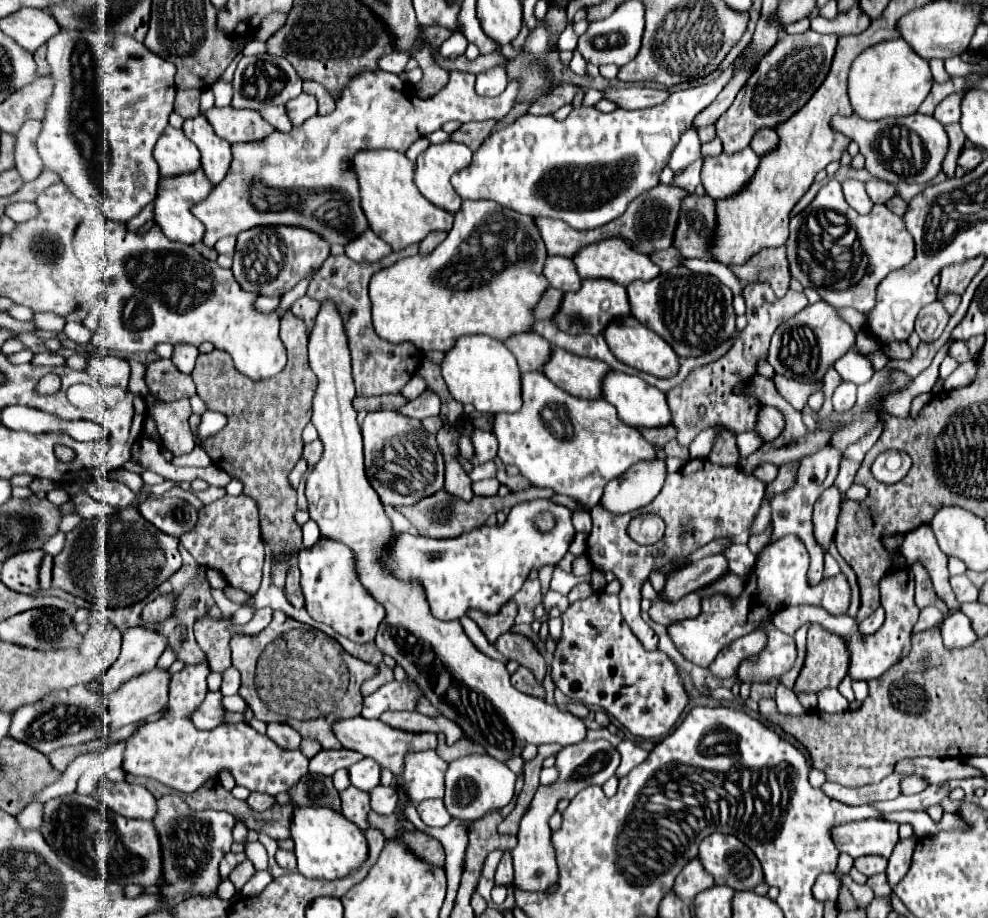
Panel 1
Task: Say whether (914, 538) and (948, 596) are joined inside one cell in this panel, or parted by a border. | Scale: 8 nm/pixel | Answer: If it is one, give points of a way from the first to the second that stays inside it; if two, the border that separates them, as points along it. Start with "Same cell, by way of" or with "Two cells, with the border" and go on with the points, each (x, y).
Same cell, by way of (938, 563)

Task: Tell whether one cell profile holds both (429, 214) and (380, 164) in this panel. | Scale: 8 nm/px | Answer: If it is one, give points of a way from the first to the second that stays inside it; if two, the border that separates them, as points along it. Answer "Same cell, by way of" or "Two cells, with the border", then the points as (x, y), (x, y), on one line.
Same cell, by way of (389, 175)

